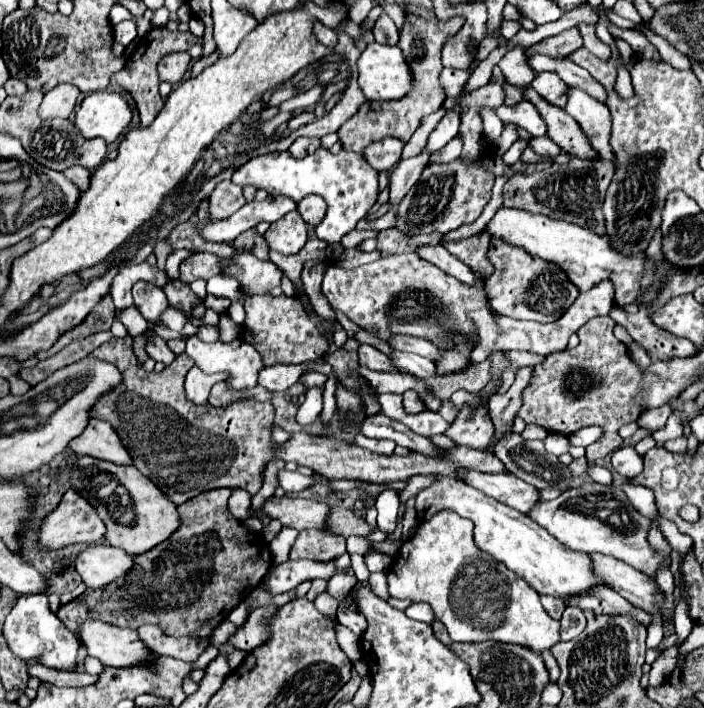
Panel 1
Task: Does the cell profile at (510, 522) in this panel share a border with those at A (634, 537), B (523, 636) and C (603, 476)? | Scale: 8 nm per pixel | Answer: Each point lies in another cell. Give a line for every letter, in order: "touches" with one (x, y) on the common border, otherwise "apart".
A: touches (556, 537)
B: touches (482, 550)
C: apart

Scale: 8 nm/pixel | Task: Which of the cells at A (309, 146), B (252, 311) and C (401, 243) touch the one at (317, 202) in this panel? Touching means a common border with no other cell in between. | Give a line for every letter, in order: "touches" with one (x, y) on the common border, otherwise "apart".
A: apart
B: apart
C: apart

